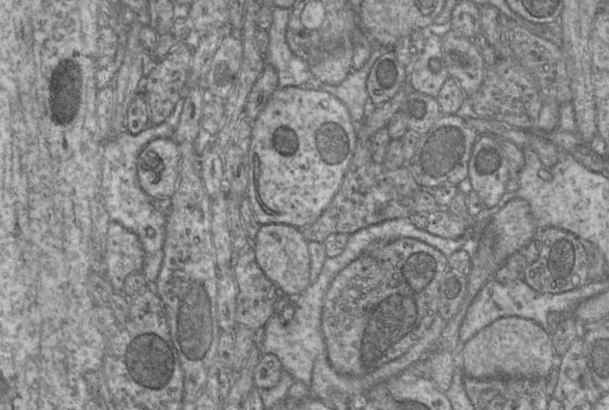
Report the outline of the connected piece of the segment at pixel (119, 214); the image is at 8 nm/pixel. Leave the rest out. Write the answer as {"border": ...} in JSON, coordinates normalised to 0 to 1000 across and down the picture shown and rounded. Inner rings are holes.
{"border":[[[268,298],[248,305],[227,327],[204,317],[190,332],[181,332],[171,351],[167,398],[166,473],[167,488],[182,539],[199,546],[225,573],[238,615],[232,663],[243,693],[255,693],[268,634],[268,595],[271,580],[273,529],[250,500],[248,485],[232,459],[225,424],[225,390],[232,368],[248,344],[261,337],[282,337],[287,315]]]}

